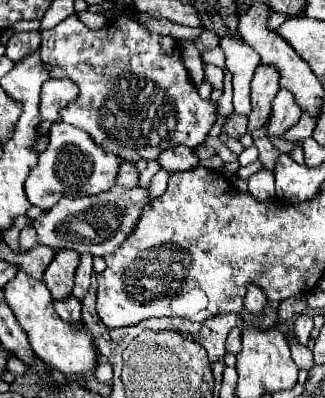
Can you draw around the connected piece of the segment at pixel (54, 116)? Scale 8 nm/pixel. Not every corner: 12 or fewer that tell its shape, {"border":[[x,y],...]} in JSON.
{"border":[[70,79],[42,85],[40,117],[58,121],[60,109],[78,97]]}

